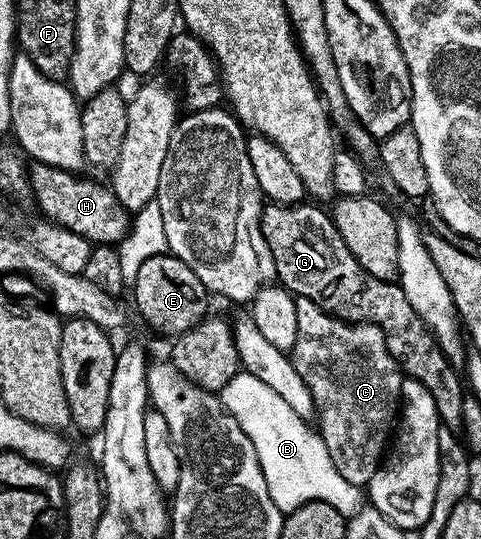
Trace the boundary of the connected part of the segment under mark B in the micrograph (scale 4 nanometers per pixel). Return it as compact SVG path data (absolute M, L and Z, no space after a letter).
M238 372L220 390L219 397L227 412L239 420L239 428L247 432L247 440L255 444L255 456L259 456L259 468L263 468L267 480L267 492L271 492L271 500L275 500L282 515L308 502L326 502L335 512L346 516L357 513L359 487L347 484L347 480L339 476L339 468L331 464L327 444L323 444L320 433L292 411L291 404L287 404L279 392L267 388L267 384L255 380L255 376Z

